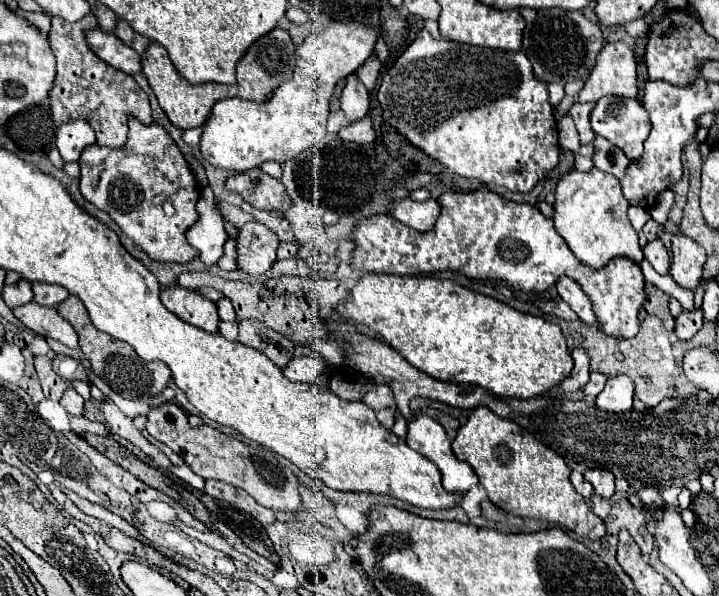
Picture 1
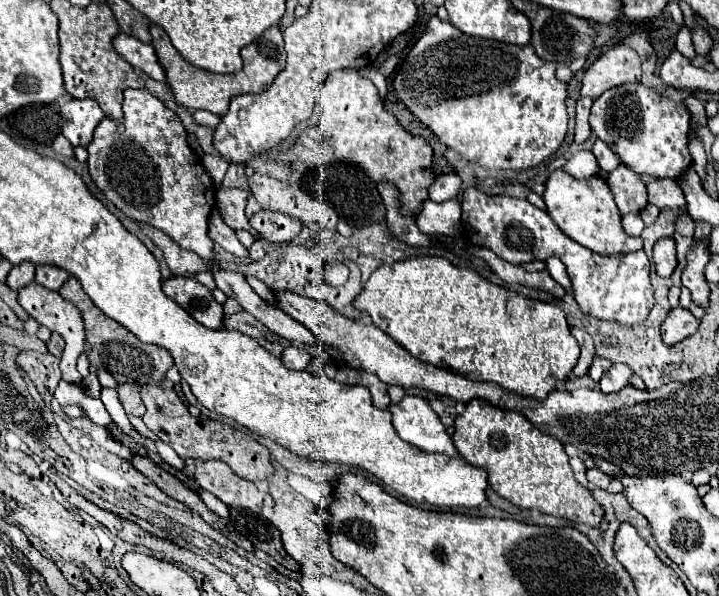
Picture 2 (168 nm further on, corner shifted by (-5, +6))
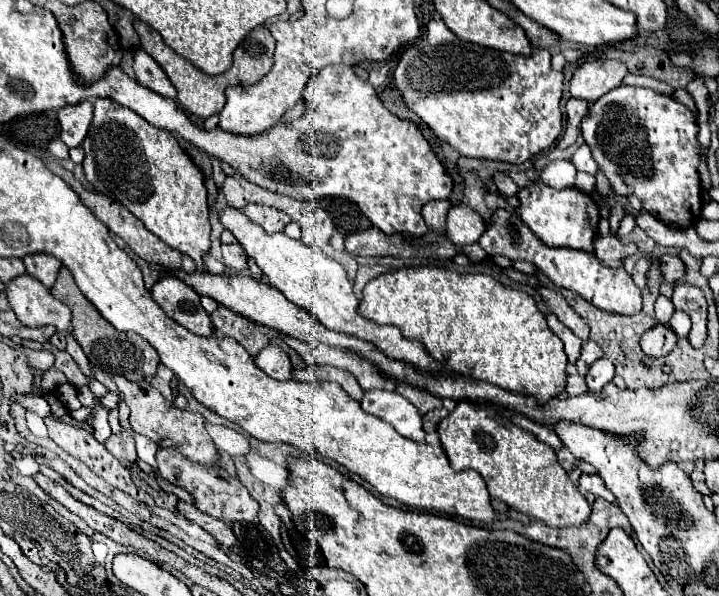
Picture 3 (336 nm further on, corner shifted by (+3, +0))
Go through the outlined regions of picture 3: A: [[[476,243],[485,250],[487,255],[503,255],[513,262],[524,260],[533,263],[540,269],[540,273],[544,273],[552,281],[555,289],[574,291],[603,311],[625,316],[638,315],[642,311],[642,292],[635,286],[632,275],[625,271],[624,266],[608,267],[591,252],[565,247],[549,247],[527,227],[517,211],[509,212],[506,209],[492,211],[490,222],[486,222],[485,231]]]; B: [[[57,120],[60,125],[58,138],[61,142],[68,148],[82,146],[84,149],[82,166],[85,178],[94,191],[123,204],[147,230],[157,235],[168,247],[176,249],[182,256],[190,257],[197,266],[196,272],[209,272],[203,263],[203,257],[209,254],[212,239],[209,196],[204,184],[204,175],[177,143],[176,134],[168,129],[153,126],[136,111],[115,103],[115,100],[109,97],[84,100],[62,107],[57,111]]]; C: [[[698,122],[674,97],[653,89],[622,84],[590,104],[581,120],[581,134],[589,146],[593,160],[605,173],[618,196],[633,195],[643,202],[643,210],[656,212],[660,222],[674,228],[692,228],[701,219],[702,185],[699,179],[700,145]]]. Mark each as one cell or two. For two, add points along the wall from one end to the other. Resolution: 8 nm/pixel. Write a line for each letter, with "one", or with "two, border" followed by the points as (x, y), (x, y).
A: one
B: two, border (93, 99), (93, 115), (82, 140), (82, 145)
C: one

